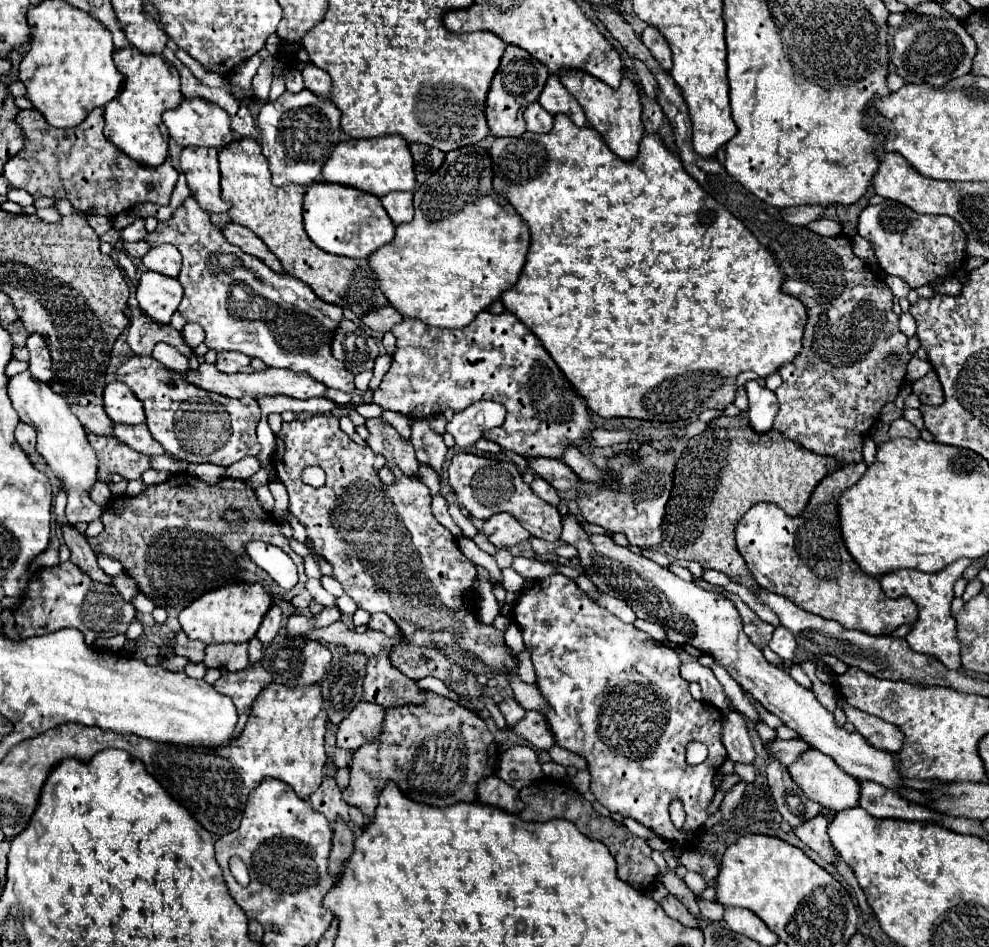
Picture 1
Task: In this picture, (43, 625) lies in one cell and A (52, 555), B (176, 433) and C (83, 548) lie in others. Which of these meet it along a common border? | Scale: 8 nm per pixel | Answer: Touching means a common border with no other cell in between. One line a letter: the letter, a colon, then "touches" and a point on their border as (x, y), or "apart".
A: touches (46, 567)
B: apart
C: touches (87, 574)

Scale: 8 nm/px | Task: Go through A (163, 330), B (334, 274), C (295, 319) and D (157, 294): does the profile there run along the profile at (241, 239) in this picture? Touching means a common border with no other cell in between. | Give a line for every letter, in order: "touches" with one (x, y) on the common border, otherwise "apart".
A: apart
B: touches (261, 241)
C: touches (249, 253)
D: apart

